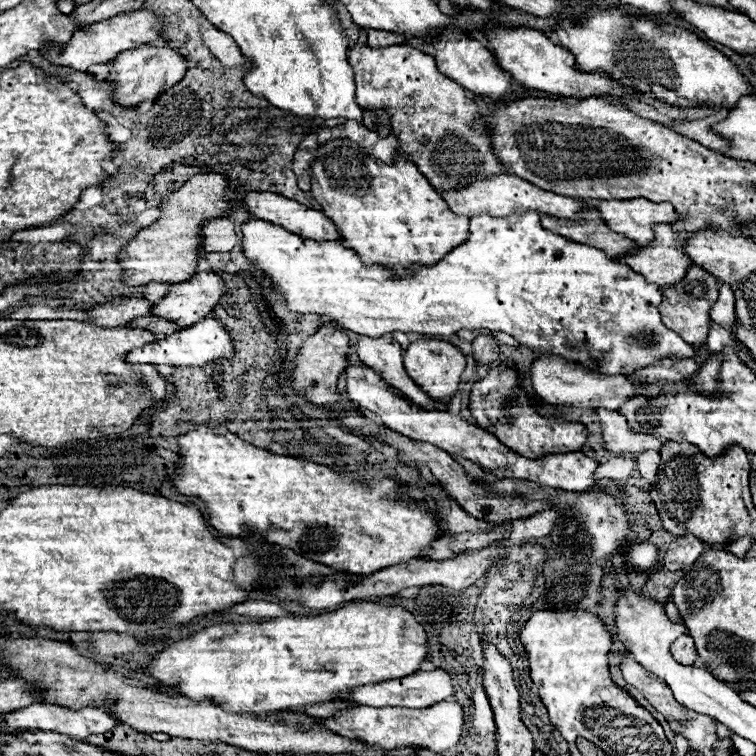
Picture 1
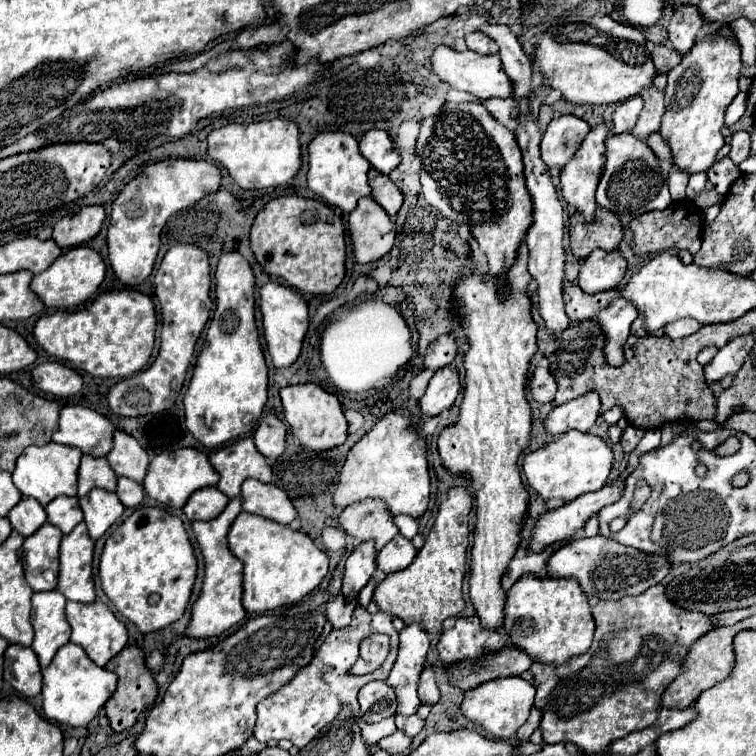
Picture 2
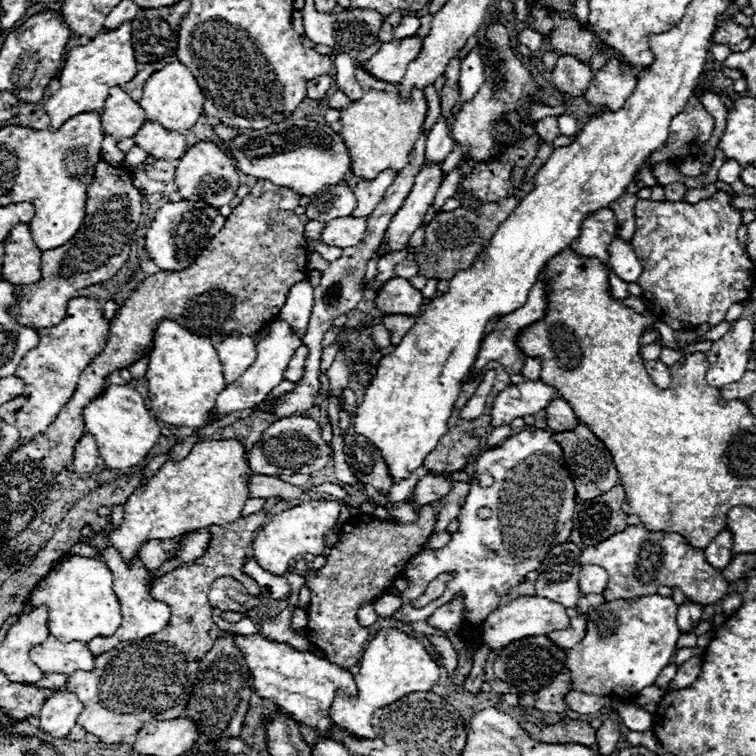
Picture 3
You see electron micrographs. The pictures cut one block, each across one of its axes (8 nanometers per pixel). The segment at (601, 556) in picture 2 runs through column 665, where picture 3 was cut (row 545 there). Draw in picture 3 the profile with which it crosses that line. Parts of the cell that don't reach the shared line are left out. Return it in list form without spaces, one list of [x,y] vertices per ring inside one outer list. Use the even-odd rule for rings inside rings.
[[[564,542],[552,548],[538,568],[536,596],[562,602],[566,608],[578,604],[582,596],[578,588],[582,550],[574,542]]]

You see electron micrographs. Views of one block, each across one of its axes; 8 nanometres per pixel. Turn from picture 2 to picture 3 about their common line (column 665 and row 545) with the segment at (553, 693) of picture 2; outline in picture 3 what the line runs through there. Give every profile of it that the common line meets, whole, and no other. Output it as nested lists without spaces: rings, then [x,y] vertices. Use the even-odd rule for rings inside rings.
[[[644,524],[628,526],[624,532],[618,532],[596,546],[586,546],[580,562],[600,564],[608,572],[606,600],[648,596],[654,594],[658,586],[678,586],[694,602],[718,604],[730,592],[730,582],[724,578],[722,570],[706,562],[704,550],[688,546],[686,538],[680,534],[652,532]]]

